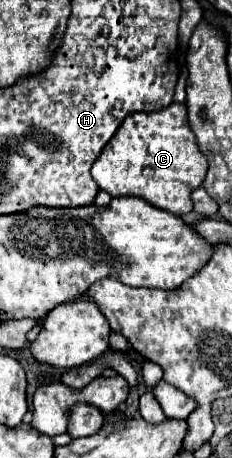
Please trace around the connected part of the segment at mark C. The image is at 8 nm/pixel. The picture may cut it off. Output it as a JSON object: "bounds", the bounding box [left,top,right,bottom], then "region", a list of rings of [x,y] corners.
{"bounds":[91,103,207,215],"region":[[[171,103],[155,113],[129,115],[91,167],[95,183],[111,197],[141,197],[153,207],[175,215],[191,211],[191,191],[203,183],[205,173],[207,159],[189,129],[183,103]]]}

